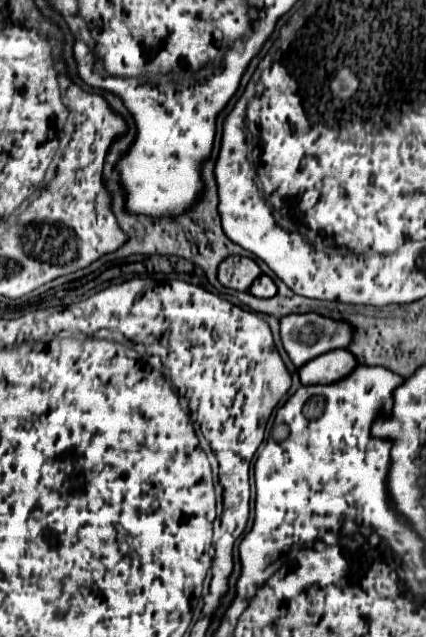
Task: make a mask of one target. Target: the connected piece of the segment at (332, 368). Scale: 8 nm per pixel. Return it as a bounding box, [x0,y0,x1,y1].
[298,351,358,385]

